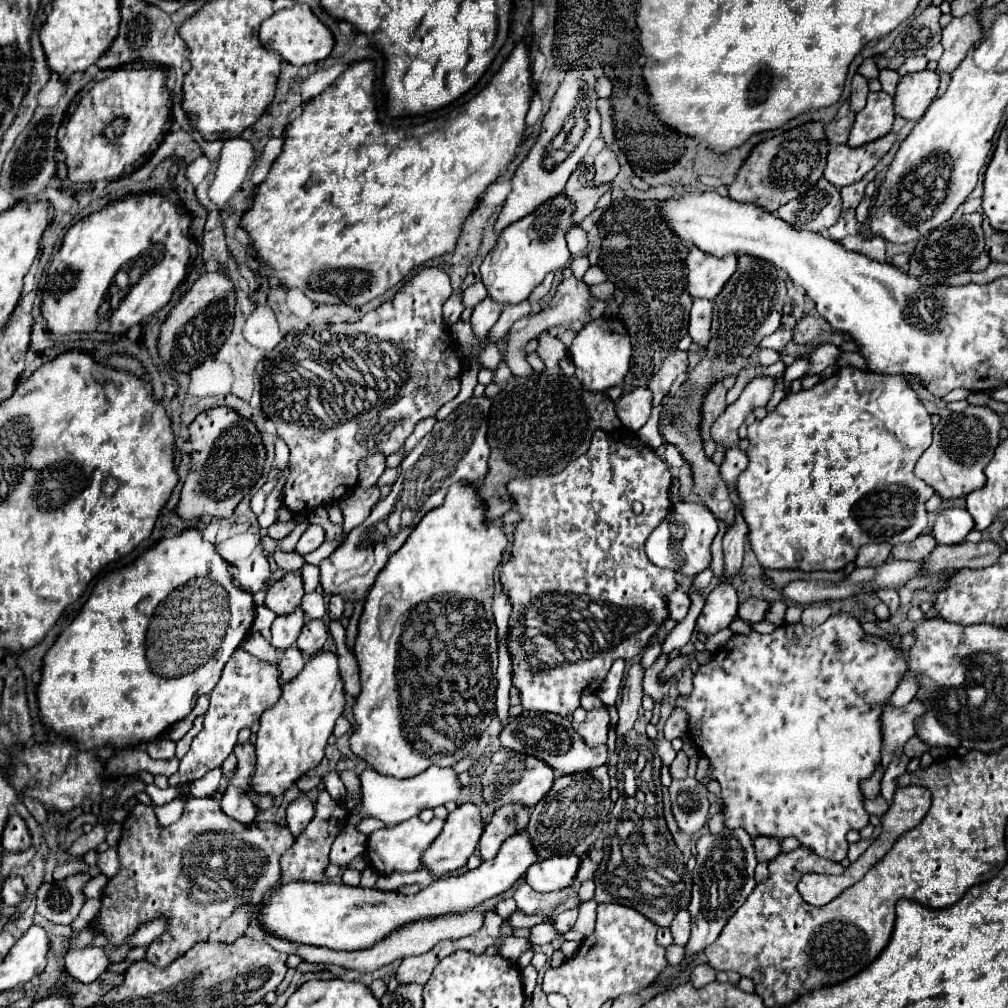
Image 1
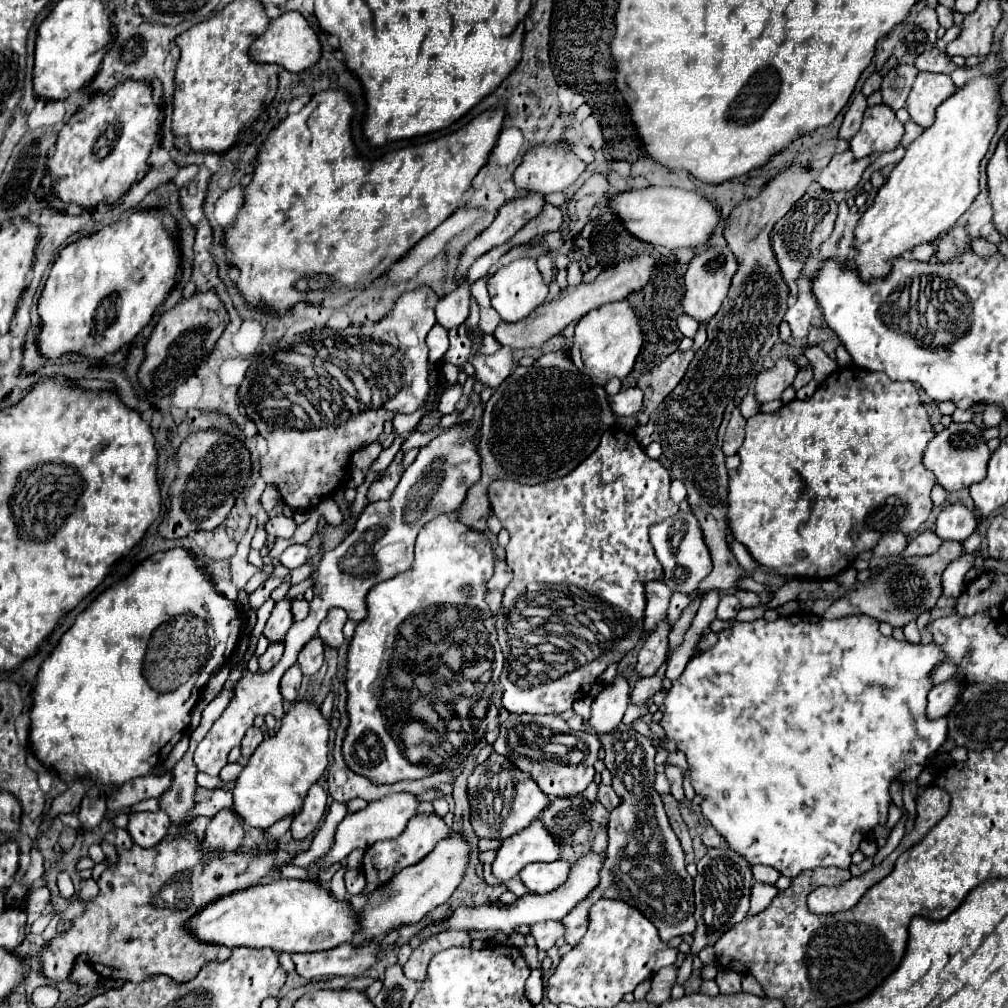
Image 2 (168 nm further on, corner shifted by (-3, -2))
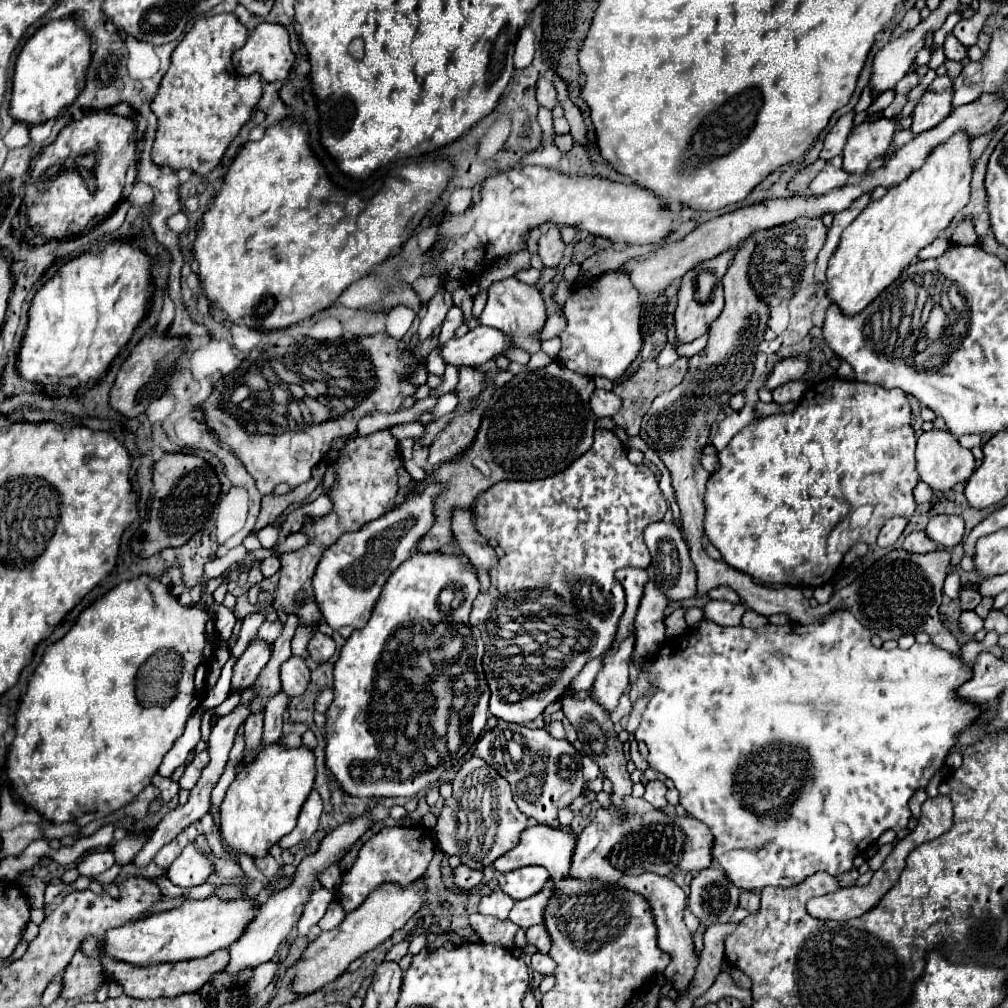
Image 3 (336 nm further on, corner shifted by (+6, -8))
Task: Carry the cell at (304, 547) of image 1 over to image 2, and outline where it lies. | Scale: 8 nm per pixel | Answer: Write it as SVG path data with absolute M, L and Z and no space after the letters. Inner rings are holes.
M291 545L281 553L279 559L281 559L281 563L285 567L295 569L295 567L301 567L307 561L307 555L309 555L309 547L307 545Z

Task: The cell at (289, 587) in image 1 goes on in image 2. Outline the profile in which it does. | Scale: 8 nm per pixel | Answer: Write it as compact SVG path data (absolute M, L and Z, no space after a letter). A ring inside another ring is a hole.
M283 597L281 601L275 603L275 609L263 629L263 633L269 637L269 641L281 641L285 639L285 633L293 625L293 613L291 613L291 603L293 599Z

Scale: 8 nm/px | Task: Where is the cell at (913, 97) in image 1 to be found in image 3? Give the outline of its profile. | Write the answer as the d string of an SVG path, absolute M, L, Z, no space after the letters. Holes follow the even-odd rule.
M936 77L912 113L910 131L918 135L944 121L952 113L952 93L954 93L952 79Z

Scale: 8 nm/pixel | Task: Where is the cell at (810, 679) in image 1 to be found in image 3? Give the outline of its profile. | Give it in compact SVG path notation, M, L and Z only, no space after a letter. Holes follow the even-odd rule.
M834 611L834 613L826 615L822 621L810 623L810 625L800 625L800 623L770 625L770 623L768 623L768 625L764 625L764 627L760 627L760 629L720 627L720 625L708 621L708 619L702 619L696 629L686 631L686 633L680 635L678 639L666 641L666 643L656 651L654 663L652 663L646 671L640 671L636 683L632 685L632 689L630 689L630 701L632 701L632 703L636 703L636 699L642 697L642 687L646 687L646 685L650 685L650 683L656 687L656 693L650 697L650 701L648 701L644 713L642 713L640 727L638 727L638 731L636 731L636 741L638 741L638 743L640 743L640 741L646 743L646 747L648 747L648 757L646 757L648 765L650 765L654 771L660 771L660 773L664 773L668 779L672 779L672 781L674 781L674 787L676 787L678 793L680 793L680 805L686 809L686 813L690 813L690 815L694 815L696 819L700 819L702 823L706 823L706 827L710 829L710 833L712 833L712 837L714 837L714 843L712 843L712 859L724 869L724 873L726 873L726 877L730 879L730 883L736 885L738 889L744 889L744 891L762 891L762 889L768 887L768 885L788 887L788 885L798 885L798 883L802 883L806 877L810 877L810 875L814 875L814 873L818 873L818 871L830 873L830 875L834 875L834 877L840 875L840 873L844 873L844 871L850 871L850 869L854 867L854 857L860 855L860 853L862 853L864 849L868 849L870 845L874 845L876 839L878 839L884 831L888 831L888 829L900 831L900 829L904 829L904 827L908 825L908 821L910 821L910 817L912 817L910 807L908 807L908 801L910 801L910 797L914 795L914 791L926 789L930 777L932 777L940 767L944 767L946 755L948 755L950 749L956 745L958 735L960 735L962 731L966 731L970 725L974 725L974 721L982 715L984 707L982 707L980 703L972 703L972 701L968 701L968 699L960 699L960 695L956 693L956 689L958 689L960 685L964 685L966 681L972 679L972 667L968 667L968 665L962 661L960 655L954 655L954 653L950 653L950 651L944 651L944 649L936 647L934 643L926 643L926 645L914 643L914 645L912 645L910 649L906 649L906 651L902 651L902 649L886 651L886 649L874 647L870 639L872 639L872 631L868 631L868 627L864 627L860 621L856 621L854 615L848 613L848 611ZM756 819L782 819L786 825L746 825L746 823L754 823Z

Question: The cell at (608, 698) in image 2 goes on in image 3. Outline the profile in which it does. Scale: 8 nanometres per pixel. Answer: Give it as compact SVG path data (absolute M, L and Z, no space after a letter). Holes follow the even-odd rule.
M634 635L622 639L620 643L614 641L610 651L602 659L602 669L594 681L592 697L602 703L602 707L612 713L618 705L622 693L628 691L628 667L632 661L634 651Z

